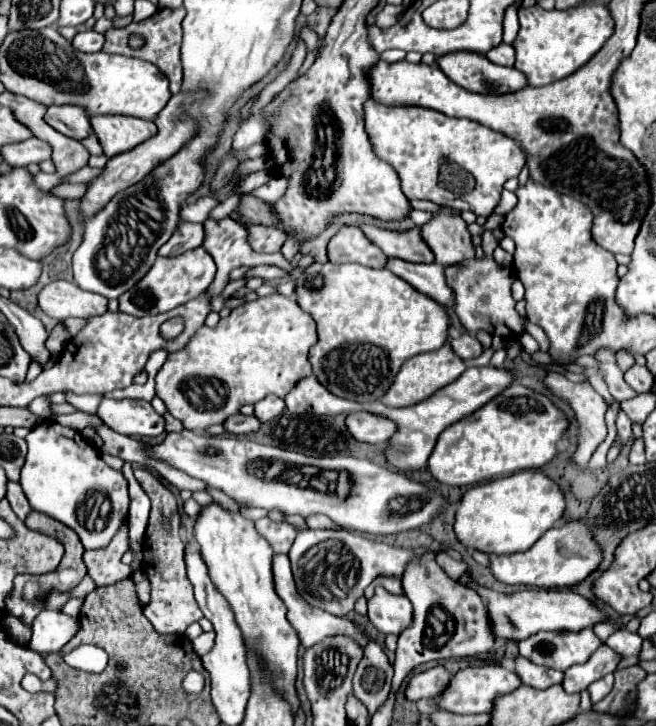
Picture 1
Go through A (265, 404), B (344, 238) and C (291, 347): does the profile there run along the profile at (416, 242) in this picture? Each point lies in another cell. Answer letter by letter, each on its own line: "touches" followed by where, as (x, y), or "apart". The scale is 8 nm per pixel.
A: apart
B: touches (372, 242)
C: apart

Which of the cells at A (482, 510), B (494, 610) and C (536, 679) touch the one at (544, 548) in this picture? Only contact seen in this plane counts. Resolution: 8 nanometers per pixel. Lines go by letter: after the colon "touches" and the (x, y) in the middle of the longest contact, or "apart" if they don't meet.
A: touches (523, 550)
B: touches (558, 589)
C: apart

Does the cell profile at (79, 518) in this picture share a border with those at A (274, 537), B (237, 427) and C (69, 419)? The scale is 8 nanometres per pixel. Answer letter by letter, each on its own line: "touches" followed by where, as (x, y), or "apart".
A: apart
B: apart
C: touches (67, 426)

